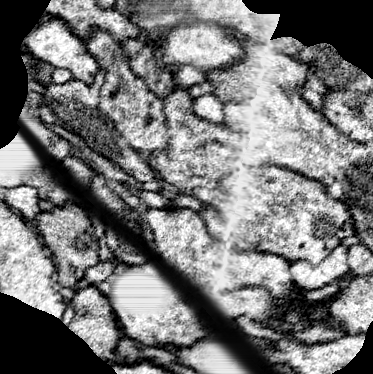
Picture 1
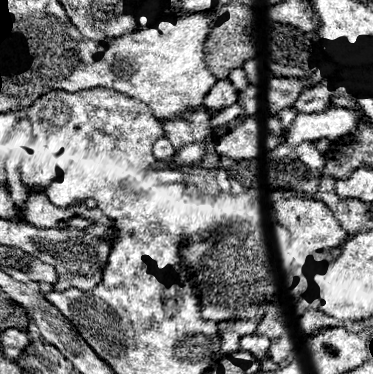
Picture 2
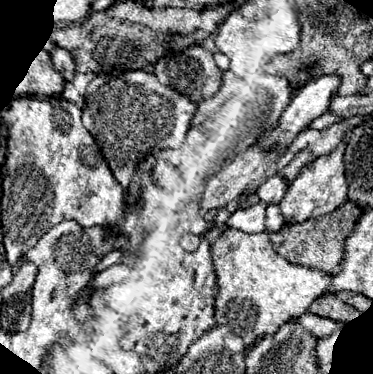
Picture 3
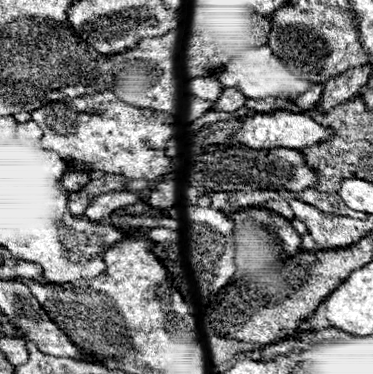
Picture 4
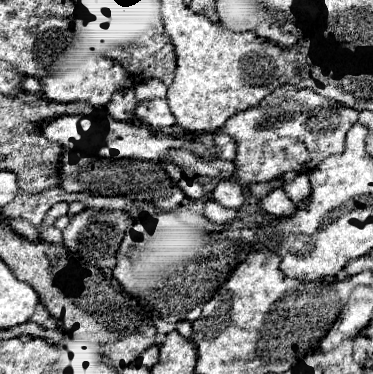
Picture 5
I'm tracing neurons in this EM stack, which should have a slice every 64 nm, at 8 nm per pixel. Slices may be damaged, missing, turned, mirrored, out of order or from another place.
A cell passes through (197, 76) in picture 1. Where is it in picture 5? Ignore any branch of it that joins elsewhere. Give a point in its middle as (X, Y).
(94, 81)

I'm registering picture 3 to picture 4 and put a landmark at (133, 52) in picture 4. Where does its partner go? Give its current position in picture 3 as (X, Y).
(260, 331)

